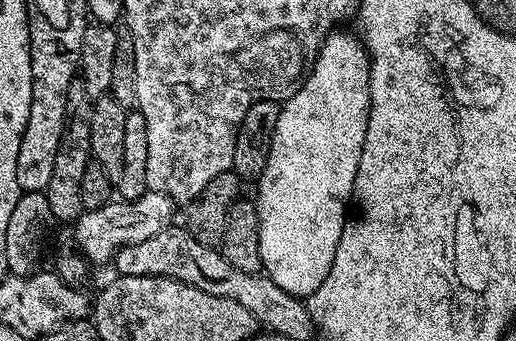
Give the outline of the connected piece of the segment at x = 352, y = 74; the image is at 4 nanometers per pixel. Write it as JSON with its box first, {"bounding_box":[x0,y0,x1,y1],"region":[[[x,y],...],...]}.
{"bounding_box":[257,30,371,298],"region":[[[336,30],[323,40],[315,60],[309,66],[309,71],[303,77],[301,85],[294,94],[287,100],[282,101],[277,118],[277,130],[273,134],[273,142],[269,150],[269,162],[265,162],[265,170],[259,175],[257,187],[259,187],[259,196],[257,195],[257,207],[259,209],[259,241],[261,242],[261,262],[262,271],[281,290],[289,294],[306,298],[311,296],[325,282],[325,274],[329,274],[329,266],[333,266],[333,254],[337,254],[337,242],[341,242],[341,230],[349,219],[349,205],[353,200],[355,190],[355,179],[357,178],[357,166],[361,162],[361,150],[365,146],[365,130],[369,126],[369,70],[371,69],[371,59],[367,57],[367,50],[363,47],[363,41],[358,35],[350,36],[343,30]]]}

